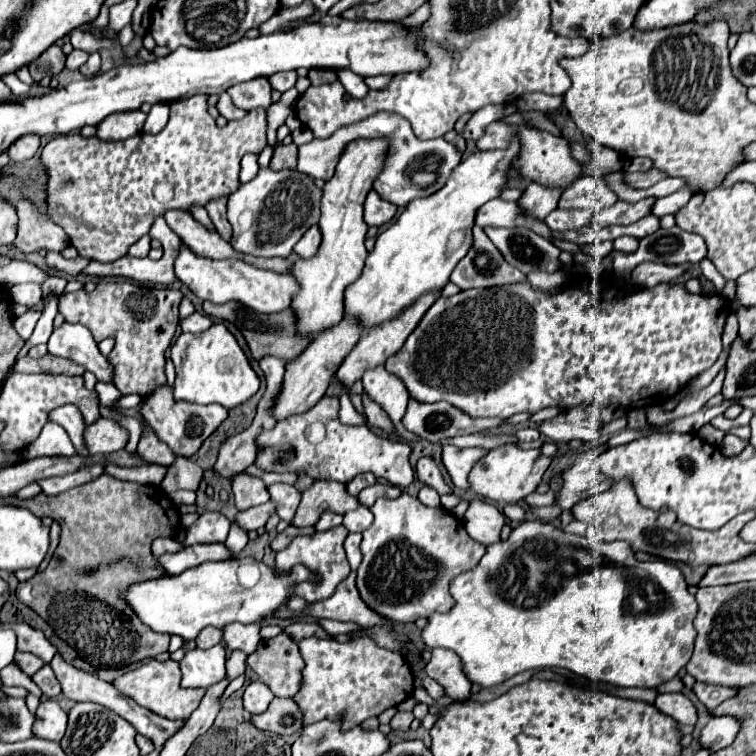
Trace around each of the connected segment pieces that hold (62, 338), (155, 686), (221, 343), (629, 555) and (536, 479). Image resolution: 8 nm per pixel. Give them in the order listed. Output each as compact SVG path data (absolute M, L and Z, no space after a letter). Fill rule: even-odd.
M63 323L59 327L53 327L51 339L49 339L49 353L57 357L71 359L79 365L83 365L87 371L95 373L99 381L109 383L109 361L101 355L97 343L93 341L93 335L83 325Z
M167 659L165 663L149 661L149 663L129 671L129 673L117 677L113 681L113 685L123 695L129 695L131 699L135 699L135 703L147 707L149 711L155 711L161 717L167 717L167 719L187 719L197 709L197 703L201 701L201 695L205 693L205 689L181 689L179 681L181 681L179 663Z
M213 323L205 333L183 333L171 347L177 379L173 385L175 401L189 401L199 405L219 403L225 409L239 407L249 401L259 389L259 377L251 369L237 339L227 331L223 323Z
M525 521L511 531L507 541L489 545L473 571L467 571L449 583L449 593L455 599L455 607L449 613L429 615L427 625L421 631L421 639L427 647L445 647L455 651L461 657L467 679L485 689L495 687L521 671L545 667L567 669L575 675L587 677L589 681L611 683L617 687L651 689L669 681L685 667L693 653L693 639L697 635L693 627L697 601L687 591L683 573L675 563L661 559L641 563L635 559L631 545L625 541L597 543L587 537L563 533L543 521ZM539 541L543 541L545 547L541 547ZM569 545L571 555L565 555ZM531 563L537 565L537 569L531 567ZM633 587L641 589L641 597L645 589L645 611L637 615L627 605Z
M517 445L495 447L473 465L469 473L469 485L471 485L469 489L479 497L497 503L519 503L537 491L537 485L541 483L549 463L551 459L541 455L539 449L521 449Z

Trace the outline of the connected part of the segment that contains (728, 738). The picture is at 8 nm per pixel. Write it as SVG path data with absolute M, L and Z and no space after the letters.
M713 717L713 725L703 727L703 731L699 735L699 745L701 745L701 749L709 749L711 753L715 753L715 751L731 745L737 731L739 731L737 719Z

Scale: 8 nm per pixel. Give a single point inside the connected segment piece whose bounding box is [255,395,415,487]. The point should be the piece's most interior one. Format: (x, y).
(316, 442)

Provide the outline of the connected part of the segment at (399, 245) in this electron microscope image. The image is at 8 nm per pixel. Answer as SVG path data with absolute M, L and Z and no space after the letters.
M513 135L507 149L495 149L495 151L477 151L469 155L465 161L461 161L455 171L451 173L447 185L439 189L437 193L411 201L405 211L399 215L397 221L393 221L375 241L375 249L369 253L363 273L357 281L353 281L345 291L345 315L357 315L367 329L375 327L377 323L383 323L387 319L393 319L397 313L401 313L407 305L411 305L417 297L443 289L449 281L451 271L455 265L467 255L467 251L473 247L473 223L475 213L481 205L485 205L491 199L497 199L501 191L505 189L509 181L509 171L513 169L513 159L519 155L519 137Z

